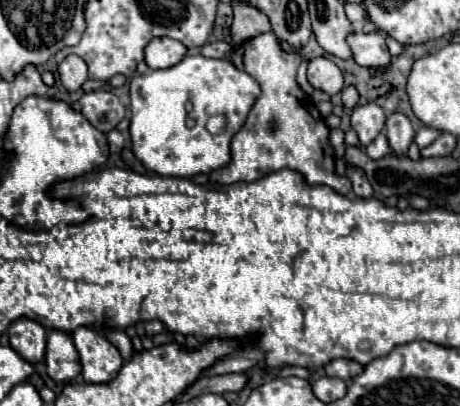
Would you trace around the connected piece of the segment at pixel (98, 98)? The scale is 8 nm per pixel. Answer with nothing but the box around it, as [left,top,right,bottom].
[79,89,125,133]

